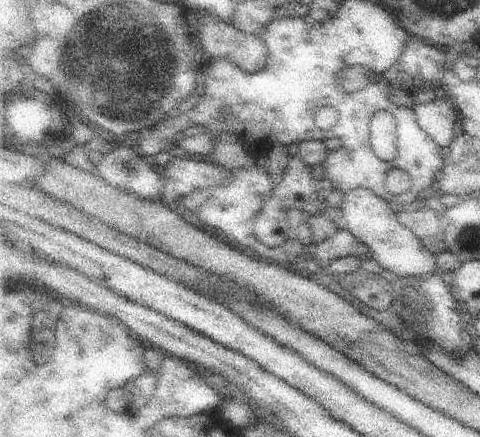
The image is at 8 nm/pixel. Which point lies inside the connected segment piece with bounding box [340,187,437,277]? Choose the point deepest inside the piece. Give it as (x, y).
(370, 219)

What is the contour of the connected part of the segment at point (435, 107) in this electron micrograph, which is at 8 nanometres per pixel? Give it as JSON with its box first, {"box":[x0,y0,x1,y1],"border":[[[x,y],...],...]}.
{"box":[412,94,459,147],"border":[[[439,94],[435,101],[414,105],[412,109],[420,128],[438,146],[449,147],[459,119],[454,100]]]}

